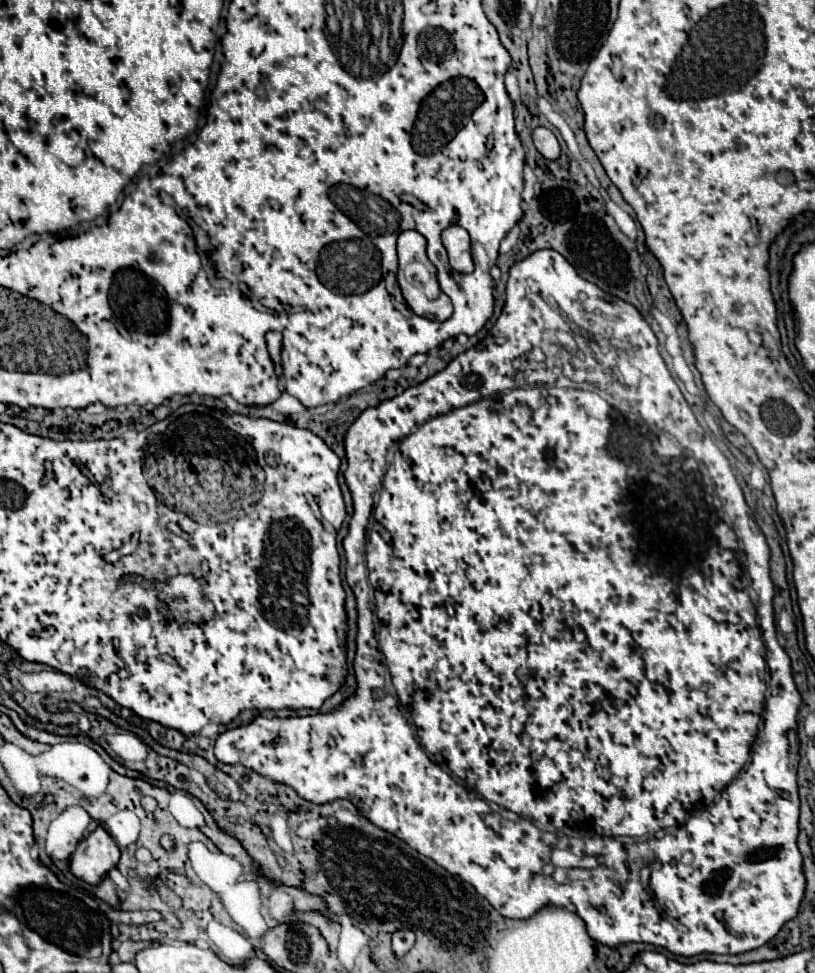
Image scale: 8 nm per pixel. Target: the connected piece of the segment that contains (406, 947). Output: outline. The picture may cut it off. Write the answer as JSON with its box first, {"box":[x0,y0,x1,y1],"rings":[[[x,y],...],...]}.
{"box":[392,929,414,957],"rings":[[[400,929],[400,931],[394,933],[394,937],[392,937],[392,951],[398,957],[406,955],[412,949],[412,945],[414,945],[414,933],[410,929]]]}

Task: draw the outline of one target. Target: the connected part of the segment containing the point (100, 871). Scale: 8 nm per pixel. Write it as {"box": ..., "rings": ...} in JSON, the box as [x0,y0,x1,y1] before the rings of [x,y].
{"box":[68,827,120,885],"rings":[[[102,827],[92,831],[72,853],[68,869],[74,877],[88,885],[100,885],[102,877],[116,867],[120,849]]]}

